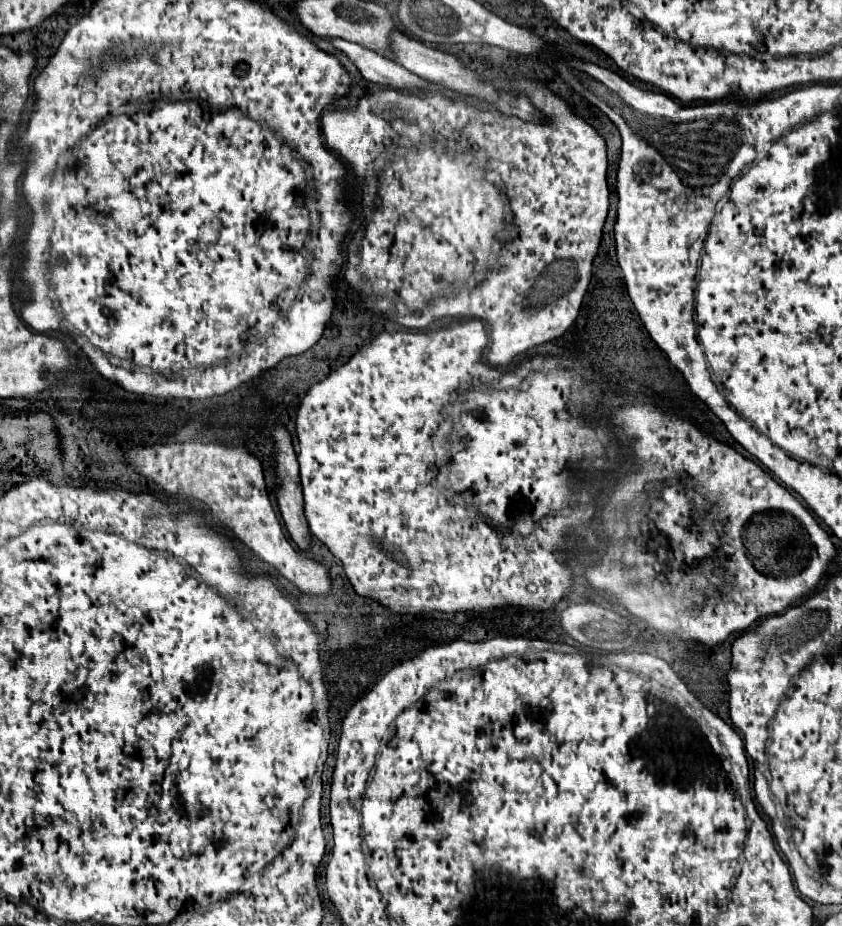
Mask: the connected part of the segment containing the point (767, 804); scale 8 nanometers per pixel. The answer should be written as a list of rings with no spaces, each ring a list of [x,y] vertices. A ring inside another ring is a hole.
[[[759,769],[755,773],[755,795],[757,795],[757,801],[763,805],[765,813],[773,819],[775,807],[773,807],[773,799],[769,799],[769,783],[765,783],[765,775],[761,775]]]

